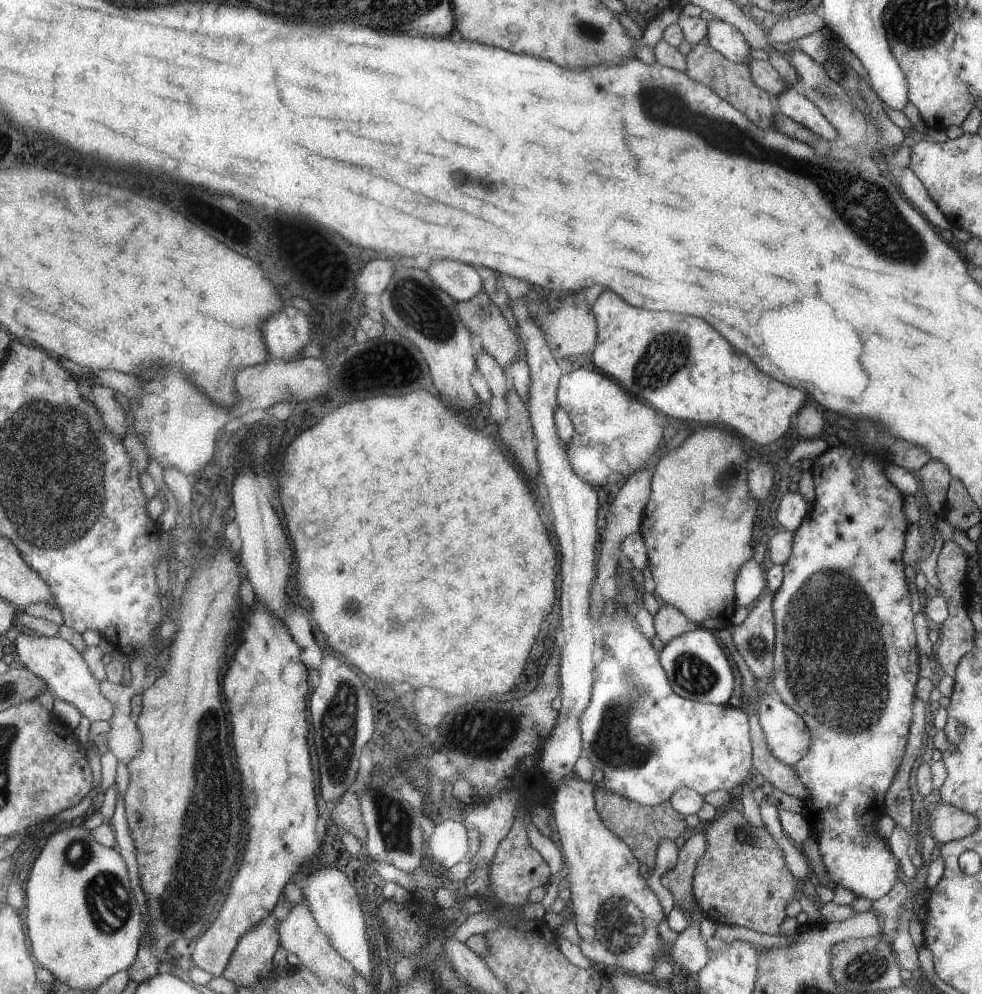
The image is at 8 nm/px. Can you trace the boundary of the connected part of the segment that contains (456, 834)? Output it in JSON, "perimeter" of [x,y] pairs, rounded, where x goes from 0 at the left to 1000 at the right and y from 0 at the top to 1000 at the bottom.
{"perimeter":[[[451,824],[448,829],[444,829],[438,841],[432,842],[433,853],[437,853],[440,864],[443,864],[450,875],[462,870],[469,862],[474,861],[477,855],[477,839],[474,829],[460,826],[459,824]]]}

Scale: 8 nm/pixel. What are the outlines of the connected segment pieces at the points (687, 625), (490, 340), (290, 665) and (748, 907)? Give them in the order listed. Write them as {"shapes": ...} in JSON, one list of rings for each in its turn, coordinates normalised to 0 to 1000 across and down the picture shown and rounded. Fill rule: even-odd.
{"shapes":[[[[674,608],[666,616],[666,638],[676,649],[679,645],[697,636],[712,632],[705,624],[685,609]]],[[[488,293],[478,302],[464,303],[468,323],[483,336],[485,345],[513,370],[525,359],[527,338],[510,316],[507,308]]],[[[262,600],[259,602],[258,610],[252,612],[251,620],[252,632],[247,638],[247,646],[241,654],[241,660],[235,666],[235,672],[229,680],[229,700],[231,706],[235,710],[235,720],[237,720],[237,742],[241,748],[241,761],[243,761],[243,773],[247,777],[249,783],[249,801],[254,803],[254,851],[252,851],[252,859],[247,861],[247,869],[245,875],[242,875],[238,881],[237,889],[234,889],[233,903],[226,909],[225,918],[222,919],[221,926],[202,944],[199,955],[195,960],[198,970],[215,979],[219,983],[227,982],[229,975],[232,973],[233,967],[236,965],[237,959],[240,957],[241,951],[247,944],[249,939],[253,939],[259,931],[263,931],[267,926],[270,926],[277,920],[278,913],[287,908],[288,893],[294,887],[294,882],[298,881],[308,871],[315,872],[320,865],[321,859],[327,853],[327,843],[323,839],[323,823],[325,823],[325,815],[323,815],[323,791],[321,791],[321,779],[319,779],[319,761],[315,757],[315,728],[313,728],[313,700],[315,700],[315,682],[320,679],[313,670],[307,666],[307,650],[300,646],[300,642],[296,640],[294,632],[286,626],[286,623],[274,611],[262,605]]],[[[745,809],[736,811],[731,820],[720,831],[714,830],[711,836],[718,840],[720,849],[716,859],[710,864],[705,879],[705,900],[716,925],[723,925],[732,930],[757,932],[767,938],[791,940],[794,930],[799,924],[799,909],[810,903],[812,885],[803,879],[797,867],[797,859],[787,847],[787,843],[779,832],[766,832],[759,826],[756,816]]]]}

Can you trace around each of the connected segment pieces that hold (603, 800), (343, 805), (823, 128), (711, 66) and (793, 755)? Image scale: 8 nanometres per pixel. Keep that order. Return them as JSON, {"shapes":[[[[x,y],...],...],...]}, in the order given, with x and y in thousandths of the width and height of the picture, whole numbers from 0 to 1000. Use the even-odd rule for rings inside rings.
{"shapes":[[[[605,789],[603,798],[606,802],[606,813],[613,829],[616,829],[626,841],[630,842],[642,853],[648,864],[653,866],[653,869],[659,871],[659,881],[663,879],[667,867],[669,848],[674,843],[679,846],[681,842],[686,843],[692,837],[702,836],[697,821],[685,815],[681,805],[671,808],[669,811],[660,812],[637,804],[632,800],[608,793],[608,789]]],[[[356,794],[348,799],[347,805],[337,813],[337,822],[349,836],[359,839],[367,846],[373,842],[373,833],[370,829],[367,809],[364,800]]],[[[801,87],[790,99],[793,115],[823,129],[831,138],[844,143],[846,149],[848,149],[848,141],[852,137],[852,132],[834,113],[832,107],[813,89]]],[[[709,44],[698,54],[699,69],[697,73],[706,82],[715,85],[725,91],[734,101],[741,103],[746,109],[757,114],[769,127],[774,130],[787,130],[788,119],[787,107],[783,101],[783,95],[775,91],[766,81],[761,63],[745,63],[735,54],[726,50],[722,45]]],[[[780,692],[773,697],[770,717],[785,759],[808,771],[823,756],[826,740],[815,719]]]]}

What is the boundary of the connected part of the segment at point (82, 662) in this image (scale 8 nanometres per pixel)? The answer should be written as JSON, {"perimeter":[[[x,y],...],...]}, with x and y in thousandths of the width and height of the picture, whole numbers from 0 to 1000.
{"perimeter":[[[20,637],[14,646],[15,661],[19,662],[25,670],[41,680],[49,690],[49,694],[58,702],[64,703],[76,710],[84,720],[93,725],[112,724],[116,721],[116,708],[102,693],[102,684],[93,676],[80,648],[68,646],[58,641],[38,641]]]}

